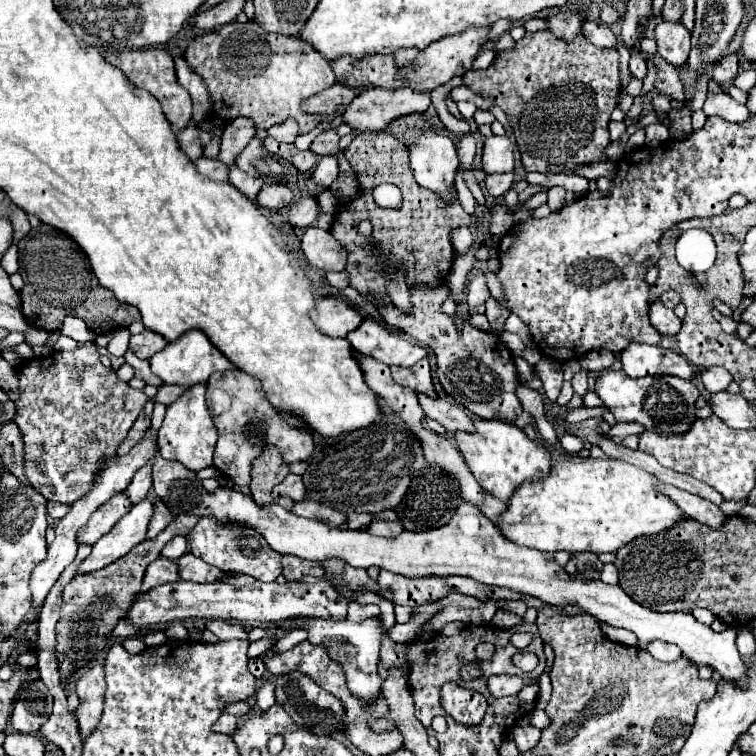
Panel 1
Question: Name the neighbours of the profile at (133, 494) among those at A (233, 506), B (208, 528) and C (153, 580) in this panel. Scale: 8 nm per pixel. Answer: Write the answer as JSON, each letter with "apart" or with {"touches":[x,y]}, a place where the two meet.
{"A":{"touches":[151,472]},"B":"apart","C":"apart"}

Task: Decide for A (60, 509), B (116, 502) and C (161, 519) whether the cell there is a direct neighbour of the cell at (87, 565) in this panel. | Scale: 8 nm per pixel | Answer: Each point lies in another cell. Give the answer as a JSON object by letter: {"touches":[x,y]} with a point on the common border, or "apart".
{"A":"apart","B":{"touches":[112,526]},"C":{"touches":[150,520]}}

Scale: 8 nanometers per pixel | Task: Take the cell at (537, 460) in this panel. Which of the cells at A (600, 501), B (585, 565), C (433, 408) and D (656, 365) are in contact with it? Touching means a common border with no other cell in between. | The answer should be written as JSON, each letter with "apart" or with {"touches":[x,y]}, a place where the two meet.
{"A":{"touches":[530,481]},"B":"apart","C":{"touches":[466,431]},"D":"apart"}

